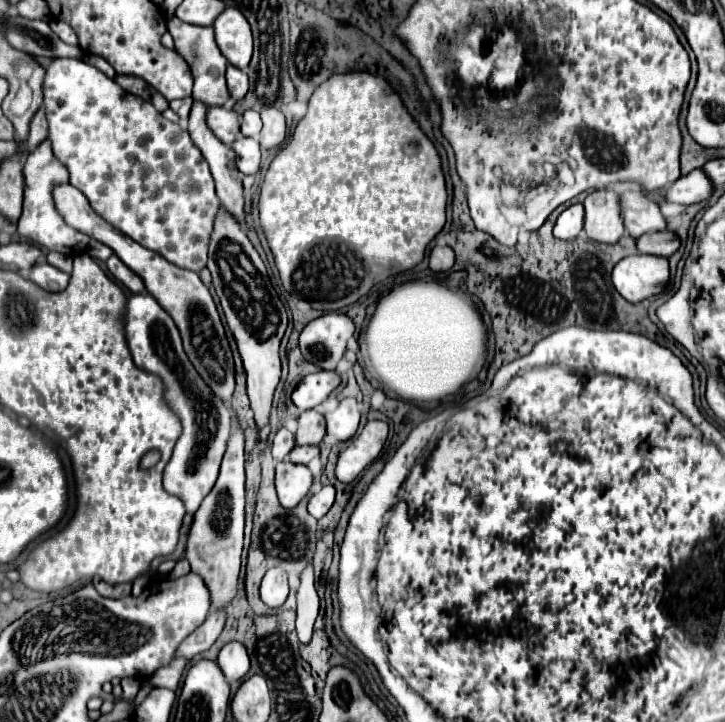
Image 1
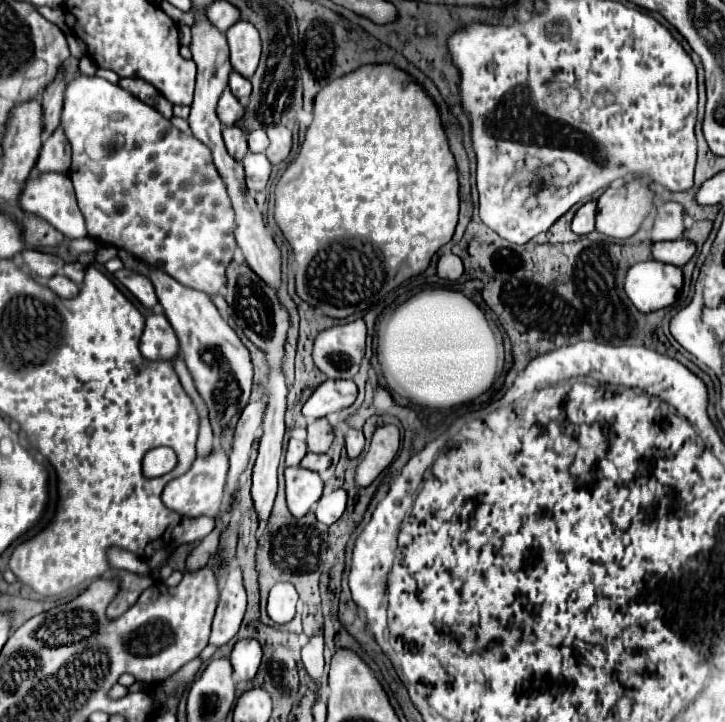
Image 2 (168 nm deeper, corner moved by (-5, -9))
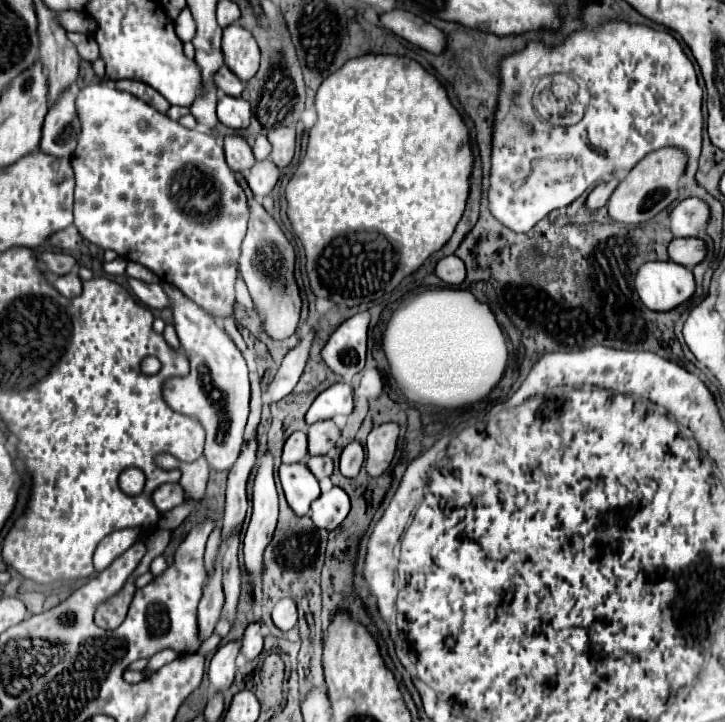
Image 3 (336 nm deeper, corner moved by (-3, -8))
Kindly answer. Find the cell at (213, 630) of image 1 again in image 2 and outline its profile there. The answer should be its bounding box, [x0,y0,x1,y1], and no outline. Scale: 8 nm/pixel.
[209,565,247,647]

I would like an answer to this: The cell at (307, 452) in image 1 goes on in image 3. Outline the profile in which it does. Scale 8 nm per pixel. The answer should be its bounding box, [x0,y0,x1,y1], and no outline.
[307,456,333,480]

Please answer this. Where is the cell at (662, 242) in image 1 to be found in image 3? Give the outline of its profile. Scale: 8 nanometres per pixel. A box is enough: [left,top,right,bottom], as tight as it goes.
[669,238,707,270]

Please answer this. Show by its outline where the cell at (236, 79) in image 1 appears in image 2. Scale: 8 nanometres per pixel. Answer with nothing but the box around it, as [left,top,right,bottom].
[229,71,251,101]

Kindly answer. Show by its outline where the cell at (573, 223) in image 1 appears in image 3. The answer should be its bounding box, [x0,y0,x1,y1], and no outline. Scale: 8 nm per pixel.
[587,178,619,210]

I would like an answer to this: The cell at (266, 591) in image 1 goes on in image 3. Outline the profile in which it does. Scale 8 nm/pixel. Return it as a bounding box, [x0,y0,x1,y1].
[273,598,297,632]

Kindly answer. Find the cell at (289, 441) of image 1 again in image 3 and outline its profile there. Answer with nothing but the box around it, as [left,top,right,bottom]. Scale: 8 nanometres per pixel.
[283,432,307,464]

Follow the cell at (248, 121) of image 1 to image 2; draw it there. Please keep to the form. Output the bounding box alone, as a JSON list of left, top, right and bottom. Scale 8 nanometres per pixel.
[249,129,269,153]

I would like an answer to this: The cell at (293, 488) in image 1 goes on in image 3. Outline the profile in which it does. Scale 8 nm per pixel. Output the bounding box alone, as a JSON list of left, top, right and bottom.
[279,464,319,516]

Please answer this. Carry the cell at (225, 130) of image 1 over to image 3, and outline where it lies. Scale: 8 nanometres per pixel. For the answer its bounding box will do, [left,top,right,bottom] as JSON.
[225,136,255,174]

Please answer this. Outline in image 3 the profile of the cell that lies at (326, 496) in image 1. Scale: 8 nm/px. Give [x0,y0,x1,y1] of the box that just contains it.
[311,486,349,530]

